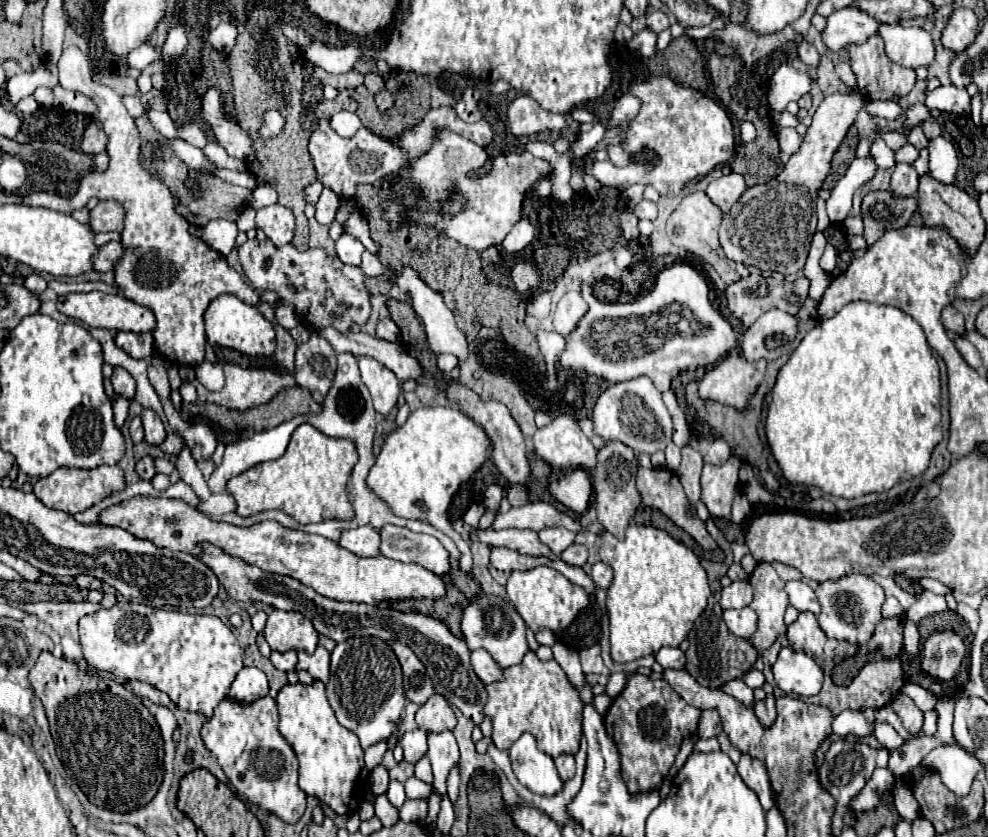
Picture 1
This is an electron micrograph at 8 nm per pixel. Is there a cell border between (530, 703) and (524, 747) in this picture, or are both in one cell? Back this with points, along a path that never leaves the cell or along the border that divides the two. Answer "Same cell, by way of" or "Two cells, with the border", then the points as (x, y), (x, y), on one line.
Two cells, with the border (509, 751), (511, 749), (511, 746), (524, 733), (531, 733), (536, 738), (538, 747), (543, 752), (546, 752), (549, 756), (552, 756), (554, 759)

